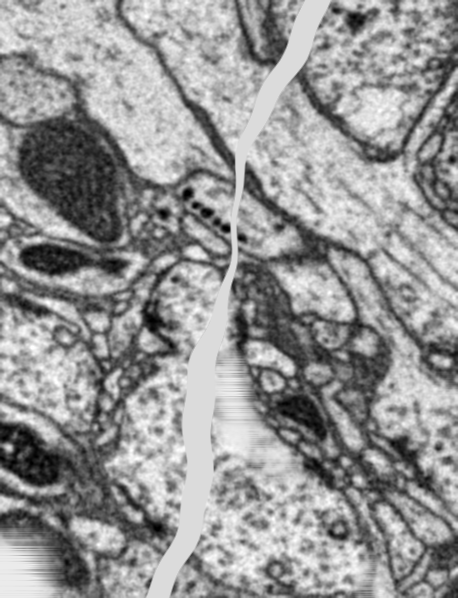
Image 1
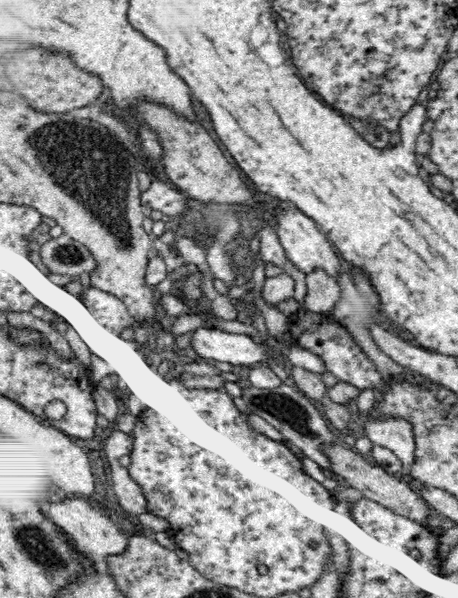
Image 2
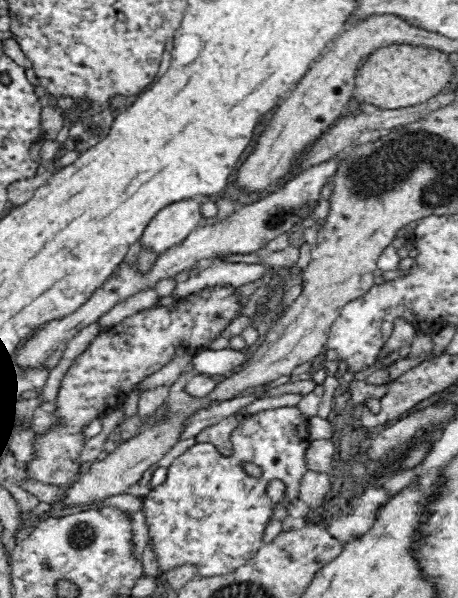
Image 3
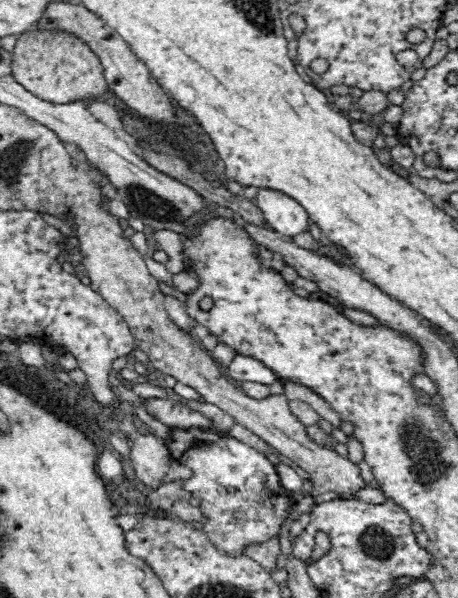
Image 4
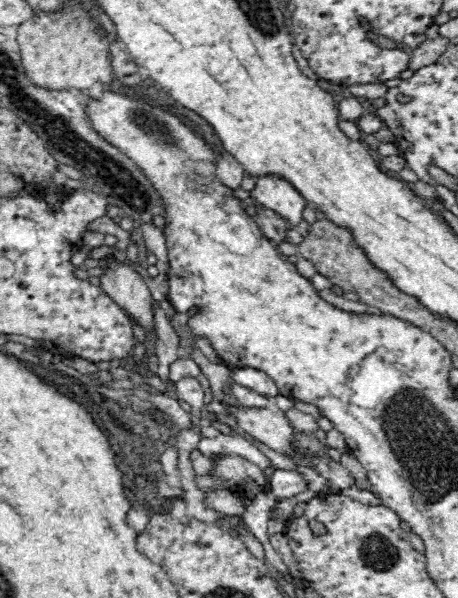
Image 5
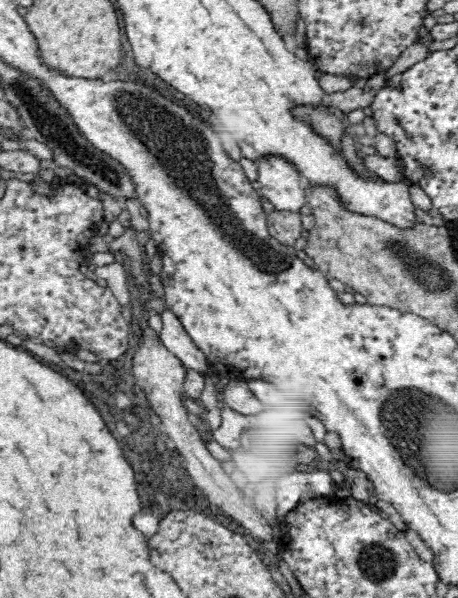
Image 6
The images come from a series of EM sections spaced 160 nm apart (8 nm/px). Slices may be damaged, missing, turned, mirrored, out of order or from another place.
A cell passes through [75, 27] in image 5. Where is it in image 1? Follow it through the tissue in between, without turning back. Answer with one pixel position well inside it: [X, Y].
[22, 96]

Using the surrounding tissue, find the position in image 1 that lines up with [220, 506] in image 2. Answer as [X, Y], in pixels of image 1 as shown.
[235, 503]

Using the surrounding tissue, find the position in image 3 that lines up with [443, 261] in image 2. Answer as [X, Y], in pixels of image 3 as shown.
[18, 267]

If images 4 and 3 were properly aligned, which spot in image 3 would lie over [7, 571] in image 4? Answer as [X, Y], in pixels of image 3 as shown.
[450, 571]

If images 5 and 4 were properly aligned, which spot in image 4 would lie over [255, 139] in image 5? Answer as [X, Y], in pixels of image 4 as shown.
[255, 139]

